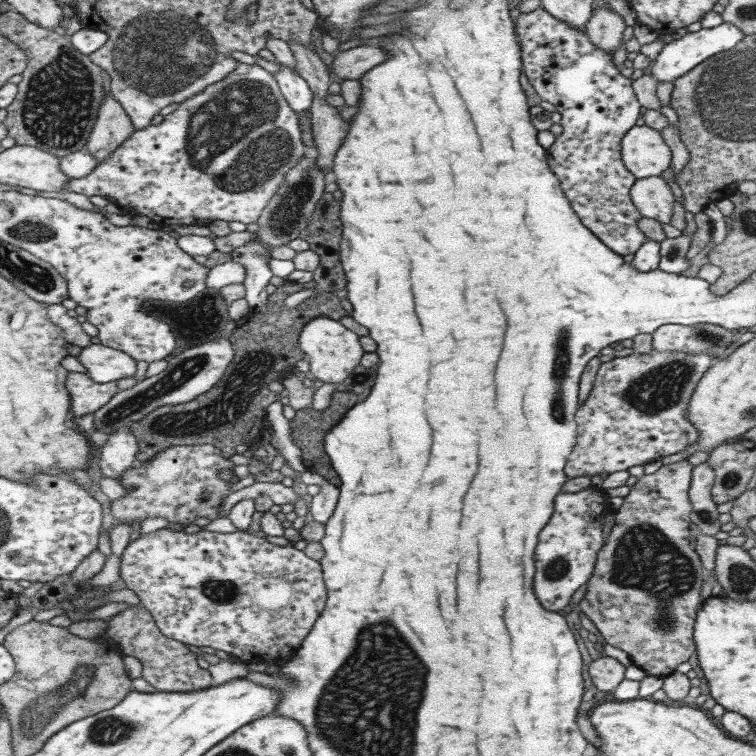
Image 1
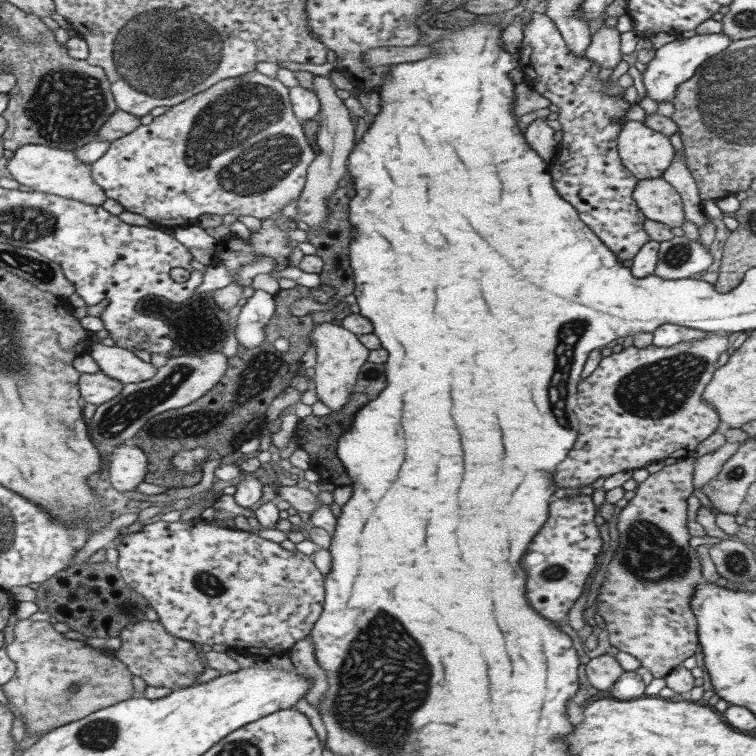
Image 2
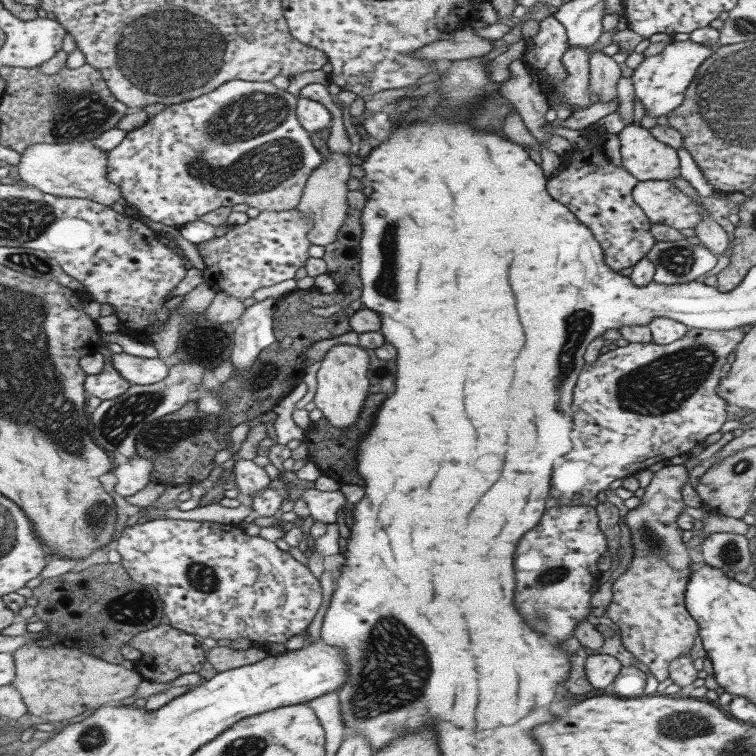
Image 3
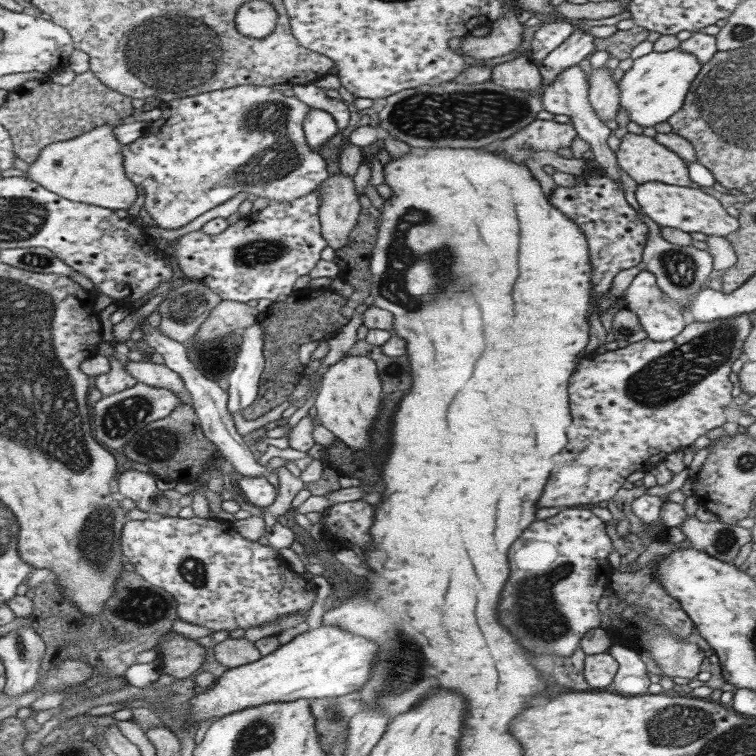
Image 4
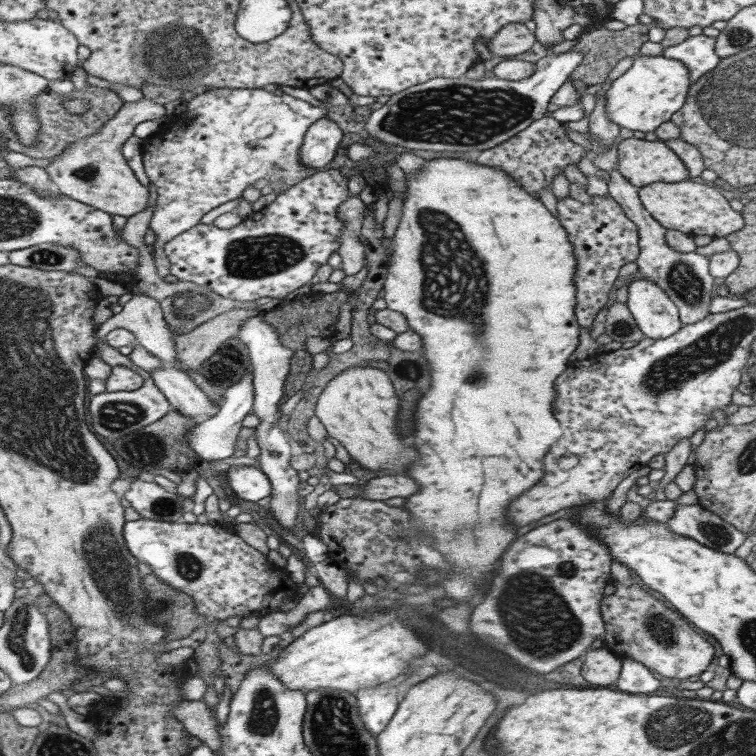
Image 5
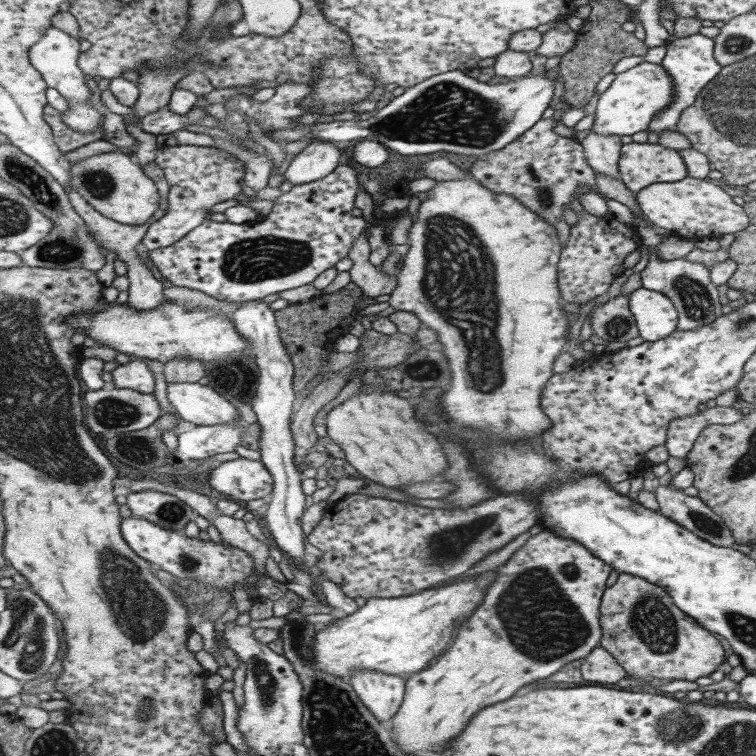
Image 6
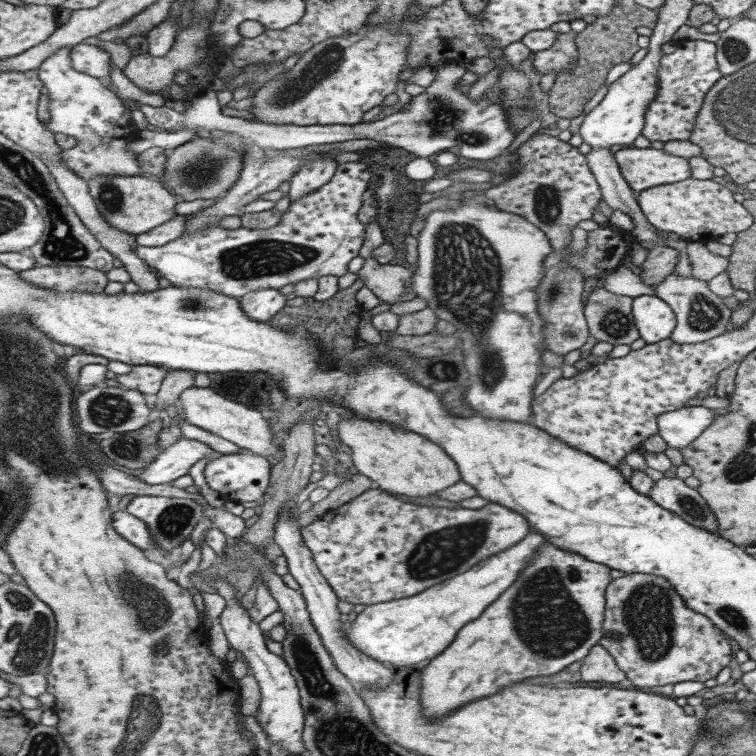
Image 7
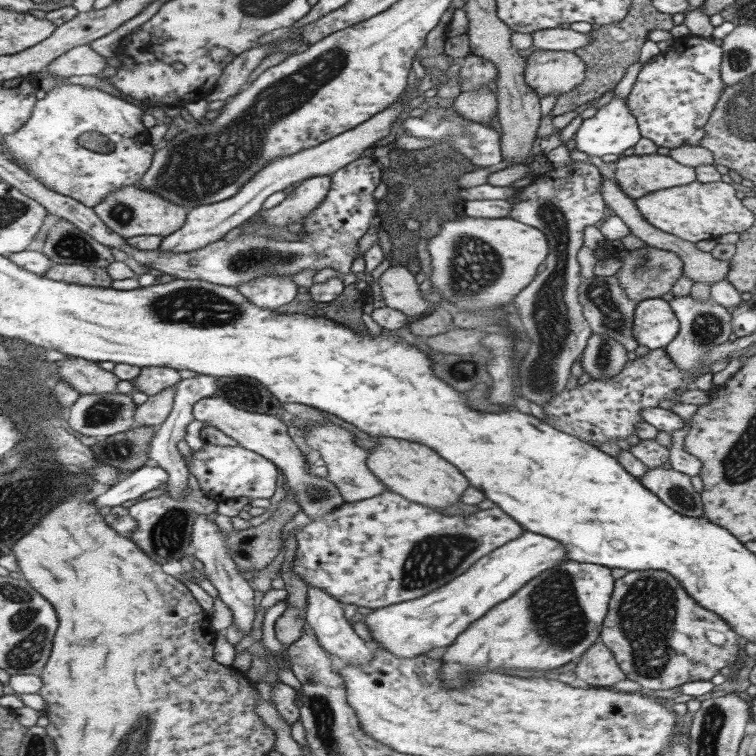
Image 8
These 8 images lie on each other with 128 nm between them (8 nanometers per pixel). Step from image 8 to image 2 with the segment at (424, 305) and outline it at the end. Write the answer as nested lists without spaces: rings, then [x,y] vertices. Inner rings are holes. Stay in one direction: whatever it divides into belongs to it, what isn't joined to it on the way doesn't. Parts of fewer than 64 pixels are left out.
[[[314,76],[313,91],[318,96],[321,108],[316,118],[319,122],[318,135],[316,136],[320,154],[316,155],[307,170],[307,180],[303,191],[297,200],[298,220],[304,227],[319,227],[327,221],[329,210],[328,201],[337,185],[346,176],[346,164],[348,155],[353,149],[355,127],[352,122],[352,115],[347,110],[343,100],[336,96],[336,88],[333,82],[326,76]]]

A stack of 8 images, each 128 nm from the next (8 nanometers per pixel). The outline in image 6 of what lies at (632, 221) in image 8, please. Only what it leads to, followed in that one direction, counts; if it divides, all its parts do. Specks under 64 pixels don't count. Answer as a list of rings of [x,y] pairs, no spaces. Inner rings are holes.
[[[590,131],[581,143],[588,166],[594,172],[620,180],[618,161],[622,144],[618,135],[599,135]]]

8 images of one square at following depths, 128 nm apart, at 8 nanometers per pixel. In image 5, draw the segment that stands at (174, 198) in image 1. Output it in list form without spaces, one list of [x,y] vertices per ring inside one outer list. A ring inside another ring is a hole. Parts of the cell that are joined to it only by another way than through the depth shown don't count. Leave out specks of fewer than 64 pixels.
[[[225,88],[212,89],[209,91],[199,90],[198,96],[194,96],[192,100],[186,102],[186,108],[181,115],[165,116],[163,118],[163,123],[159,124],[159,129],[155,134],[143,143],[143,153],[141,154],[146,176],[150,179],[150,183],[156,186],[156,196],[158,196],[150,223],[150,229],[158,235],[158,240],[153,244],[154,266],[156,267],[158,276],[164,279],[168,274],[171,274],[171,262],[168,260],[168,256],[166,256],[164,250],[165,244],[176,235],[186,232],[189,228],[195,227],[200,223],[200,218],[213,208],[216,208],[216,206],[220,206],[220,204],[224,204],[224,202],[228,202],[228,200],[240,199],[242,197],[242,192],[244,192],[248,186],[256,185],[258,180],[268,180],[267,185],[272,187],[274,194],[279,195],[283,190],[286,191],[289,187],[314,175],[316,170],[310,170],[308,166],[302,164],[303,162],[299,160],[299,152],[303,145],[303,138],[308,127],[312,123],[315,123],[316,120],[320,120],[320,118],[326,115],[327,112],[324,109],[317,108],[316,106],[312,106],[312,104],[308,104],[308,102],[304,102],[304,100],[298,100],[286,94],[276,96],[276,94],[272,94],[272,91],[264,89]]]

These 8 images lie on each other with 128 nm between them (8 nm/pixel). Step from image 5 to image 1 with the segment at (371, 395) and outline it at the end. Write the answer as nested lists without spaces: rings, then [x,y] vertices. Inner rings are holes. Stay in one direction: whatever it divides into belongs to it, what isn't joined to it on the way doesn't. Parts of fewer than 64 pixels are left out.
[[[326,316],[309,320],[301,328],[298,344],[310,364],[310,374],[328,384],[337,385],[346,380],[350,371],[360,365],[361,358],[366,353],[355,332],[346,328],[340,321],[326,318]]]

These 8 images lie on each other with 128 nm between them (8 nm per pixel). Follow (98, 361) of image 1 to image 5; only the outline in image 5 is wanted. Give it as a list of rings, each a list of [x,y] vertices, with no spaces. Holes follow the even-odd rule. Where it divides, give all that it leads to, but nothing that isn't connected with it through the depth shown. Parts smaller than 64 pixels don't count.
[[[160,367],[146,375],[153,378],[172,409],[198,422],[213,417],[219,411],[218,403],[210,400],[188,374],[176,367]]]

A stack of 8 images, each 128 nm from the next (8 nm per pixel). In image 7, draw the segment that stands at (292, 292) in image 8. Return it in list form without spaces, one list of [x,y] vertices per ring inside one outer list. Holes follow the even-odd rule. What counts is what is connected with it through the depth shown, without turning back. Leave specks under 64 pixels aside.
[[[263,288],[242,296],[239,300],[240,309],[252,320],[269,322],[275,314],[287,307],[286,296],[278,289]]]

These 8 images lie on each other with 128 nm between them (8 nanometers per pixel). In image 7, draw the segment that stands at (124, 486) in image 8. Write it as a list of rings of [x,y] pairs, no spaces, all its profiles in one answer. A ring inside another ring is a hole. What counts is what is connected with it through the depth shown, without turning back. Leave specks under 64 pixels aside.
[[[184,437],[159,453],[139,479],[151,485],[171,483],[187,474],[198,460],[212,455],[214,451],[208,444]]]

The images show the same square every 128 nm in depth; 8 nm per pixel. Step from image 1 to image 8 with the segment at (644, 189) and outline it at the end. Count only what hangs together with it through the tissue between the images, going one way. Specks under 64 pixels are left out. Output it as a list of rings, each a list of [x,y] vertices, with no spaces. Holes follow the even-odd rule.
[[[692,182],[684,186],[649,192],[635,199],[640,214],[652,224],[668,234],[696,243],[699,240],[718,242],[723,234],[747,231],[755,221],[753,212],[743,205],[737,190],[726,182]]]

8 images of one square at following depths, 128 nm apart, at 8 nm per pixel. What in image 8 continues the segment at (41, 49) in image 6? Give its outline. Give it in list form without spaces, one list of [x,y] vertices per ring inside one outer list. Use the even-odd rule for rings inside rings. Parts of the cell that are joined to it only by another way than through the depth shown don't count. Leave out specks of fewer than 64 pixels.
[[[56,83],[51,90],[45,98],[37,100],[31,117],[20,130],[12,134],[3,134],[3,145],[11,156],[8,160],[38,179],[46,188],[76,199],[90,208],[113,190],[137,184],[150,169],[156,150],[156,146],[150,144],[148,129],[142,125],[144,110],[97,88],[84,85]],[[84,132],[100,132],[114,142],[117,148],[110,153],[86,149],[76,142],[76,138]]]

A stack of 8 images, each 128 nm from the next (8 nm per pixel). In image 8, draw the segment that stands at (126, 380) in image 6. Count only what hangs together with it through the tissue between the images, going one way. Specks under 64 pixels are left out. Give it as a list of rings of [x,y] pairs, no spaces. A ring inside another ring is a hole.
[[[147,366],[140,369],[131,383],[138,391],[147,395],[156,394],[158,391],[164,390],[180,382],[179,370],[168,367]]]

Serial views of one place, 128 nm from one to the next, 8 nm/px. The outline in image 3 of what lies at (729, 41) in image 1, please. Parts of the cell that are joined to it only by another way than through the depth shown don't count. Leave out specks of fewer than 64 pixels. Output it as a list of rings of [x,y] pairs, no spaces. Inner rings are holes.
[[[673,40],[660,54],[644,58],[644,61],[634,70],[631,79],[635,88],[634,98],[639,99],[646,109],[646,116],[659,118],[676,110],[684,102],[686,89],[697,76],[697,70],[714,52],[715,50],[710,50],[704,44],[696,44],[690,40],[686,42]]]

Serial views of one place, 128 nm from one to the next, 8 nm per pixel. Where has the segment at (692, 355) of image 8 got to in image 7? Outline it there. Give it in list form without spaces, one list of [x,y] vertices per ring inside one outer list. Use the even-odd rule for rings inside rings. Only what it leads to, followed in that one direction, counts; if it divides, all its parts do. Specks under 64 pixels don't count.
[[[673,272],[653,289],[654,294],[669,304],[675,313],[677,323],[669,337],[678,344],[710,340],[732,326],[730,308],[724,304],[721,296],[710,290],[706,281],[694,278],[693,275],[684,277]]]

